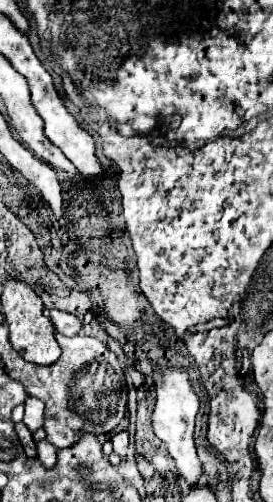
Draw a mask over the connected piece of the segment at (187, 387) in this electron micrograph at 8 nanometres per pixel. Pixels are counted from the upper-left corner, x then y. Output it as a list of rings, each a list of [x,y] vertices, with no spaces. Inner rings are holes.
[[[181,367],[155,369],[153,379],[155,379],[155,387],[157,387],[155,389],[157,401],[155,401],[155,409],[153,409],[153,417],[151,417],[153,431],[167,445],[167,451],[175,459],[179,473],[187,479],[189,485],[193,485],[201,477],[201,461],[199,461],[199,457],[195,453],[195,445],[193,445],[193,427],[195,427],[195,415],[199,411],[199,397],[189,381],[187,371]]]

